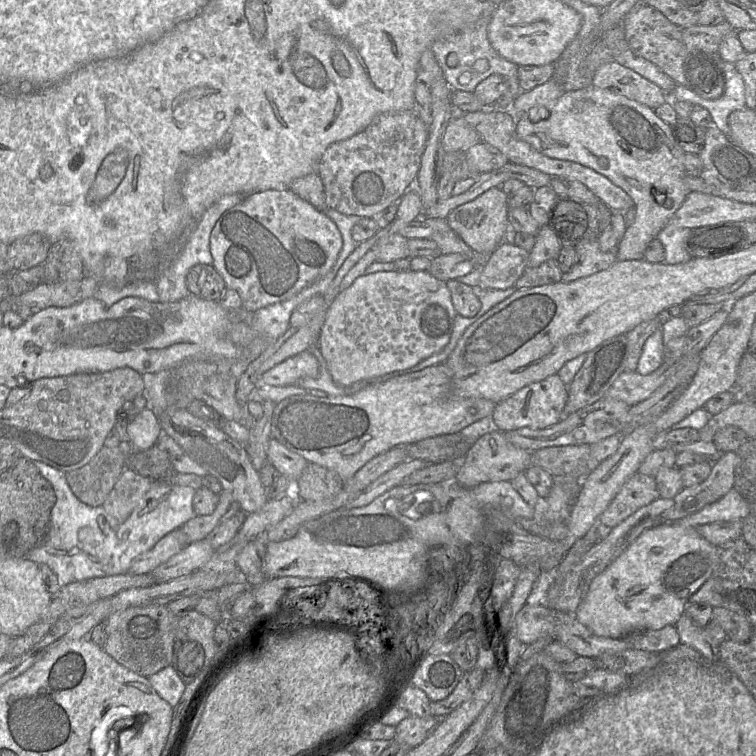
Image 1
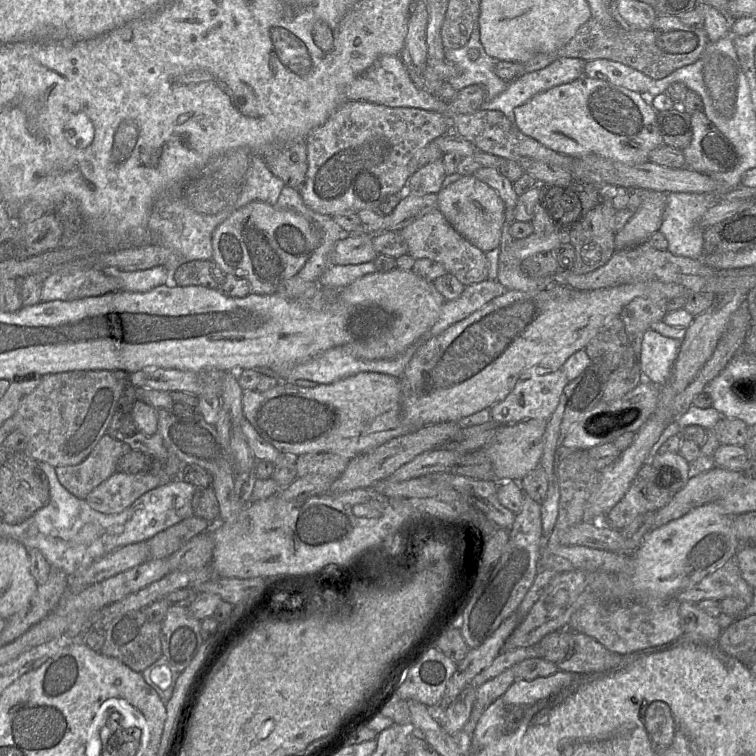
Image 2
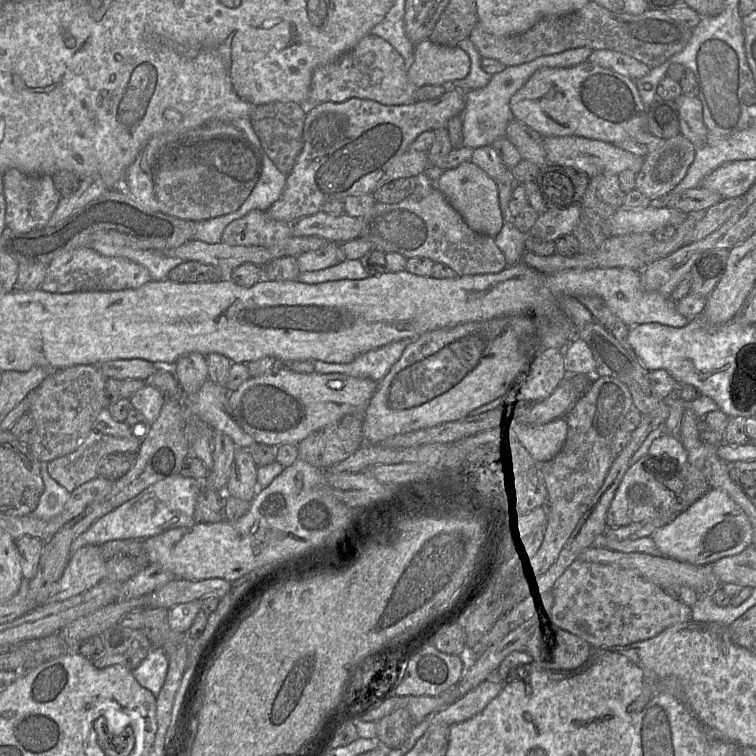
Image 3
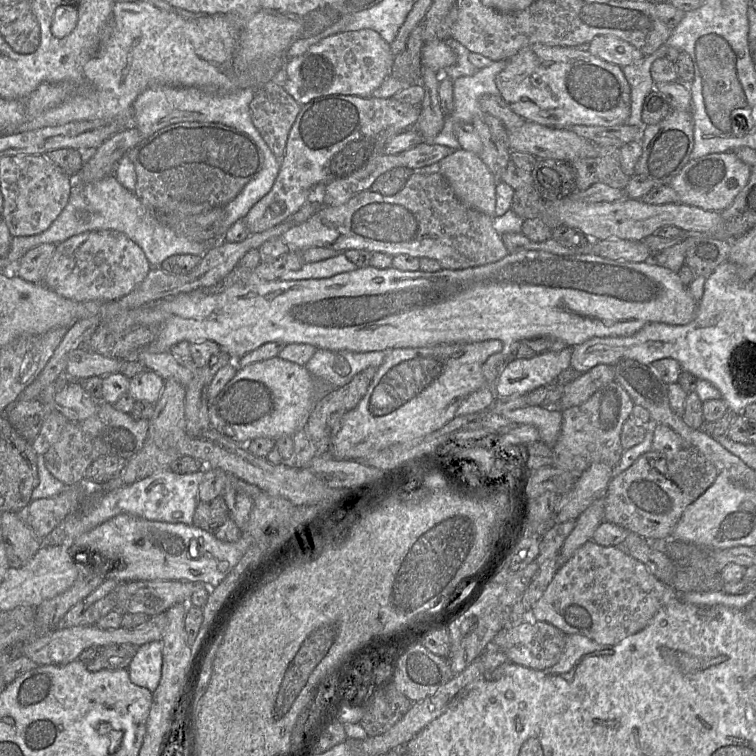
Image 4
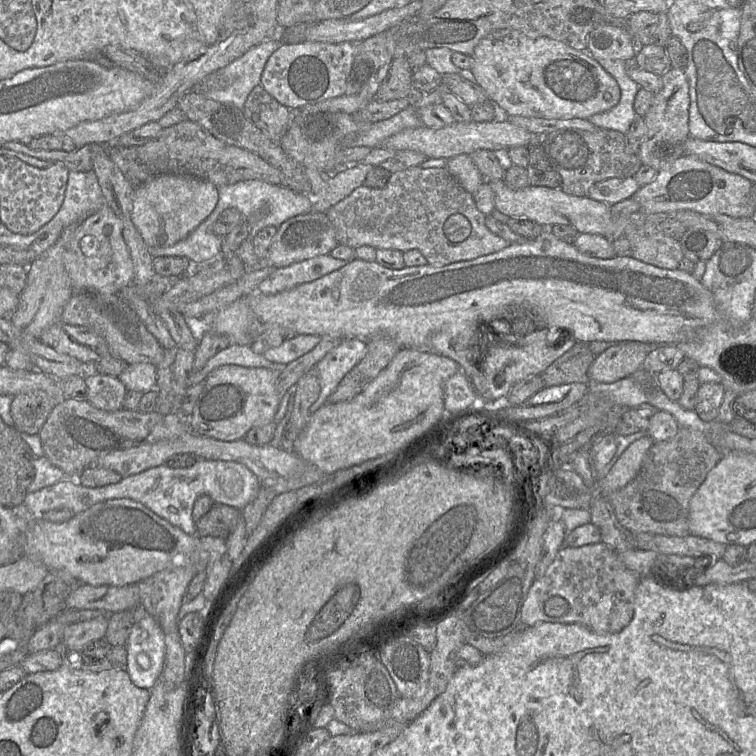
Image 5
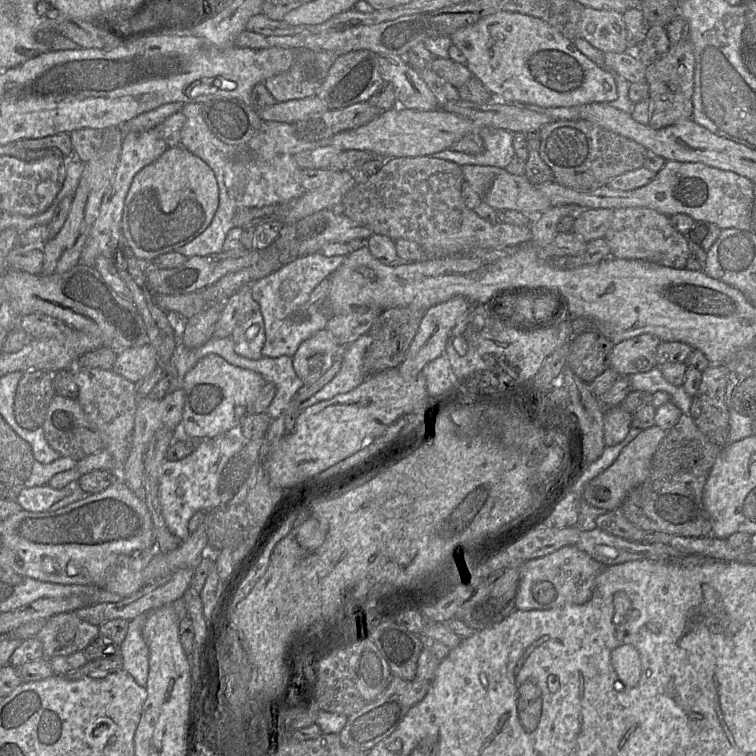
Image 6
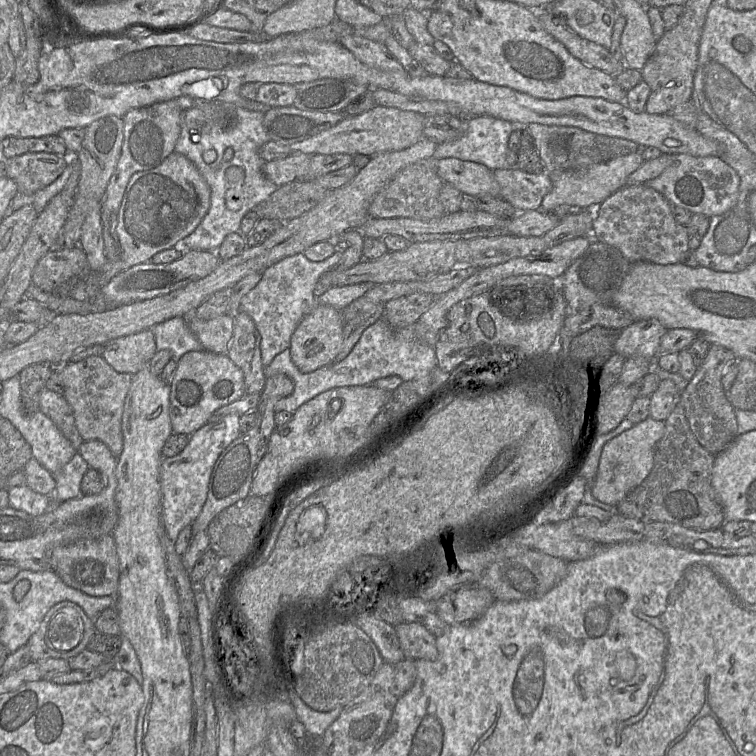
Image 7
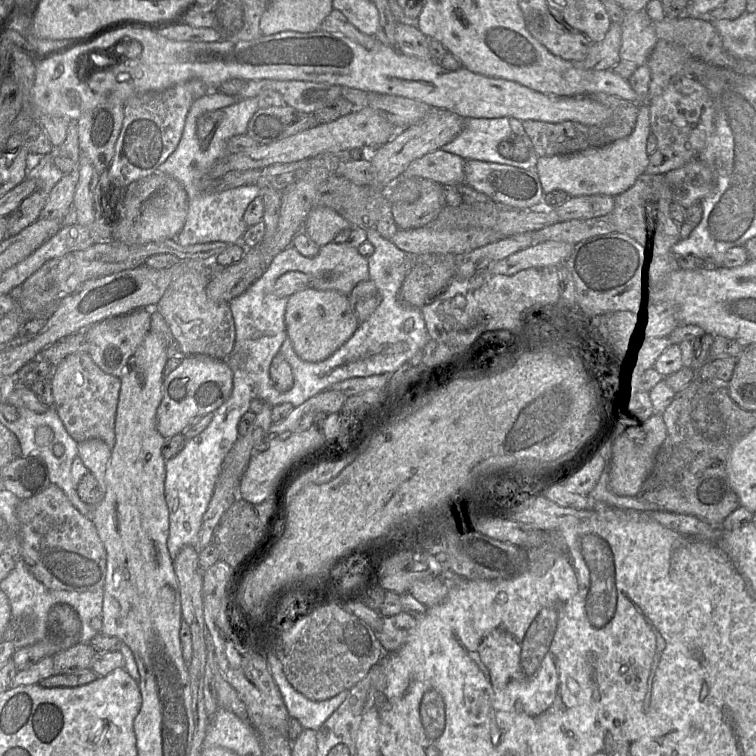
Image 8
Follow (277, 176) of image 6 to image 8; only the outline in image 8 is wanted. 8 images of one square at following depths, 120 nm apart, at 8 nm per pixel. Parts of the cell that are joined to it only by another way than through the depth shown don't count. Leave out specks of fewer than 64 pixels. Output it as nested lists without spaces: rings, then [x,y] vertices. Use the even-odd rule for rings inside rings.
[[[257,97],[244,98],[233,105],[222,109],[223,117],[217,124],[207,149],[202,149],[202,140],[197,135],[197,123],[193,123],[189,116],[184,124],[180,141],[175,151],[156,170],[178,180],[188,195],[188,214],[182,230],[174,238],[183,246],[225,242],[233,244],[238,242],[247,229],[243,219],[247,206],[260,194],[262,189],[256,185],[243,185],[222,191],[213,191],[208,184],[216,179],[211,176],[214,166],[222,161],[227,154],[227,142],[236,135],[247,132],[249,120],[258,110]]]

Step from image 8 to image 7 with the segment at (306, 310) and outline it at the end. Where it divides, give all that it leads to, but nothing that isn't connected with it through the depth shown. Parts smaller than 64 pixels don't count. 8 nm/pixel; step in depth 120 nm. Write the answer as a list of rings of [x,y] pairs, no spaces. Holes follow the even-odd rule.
[[[319,304],[299,323],[291,337],[290,354],[293,363],[303,373],[313,372],[334,362],[344,341],[342,312]]]

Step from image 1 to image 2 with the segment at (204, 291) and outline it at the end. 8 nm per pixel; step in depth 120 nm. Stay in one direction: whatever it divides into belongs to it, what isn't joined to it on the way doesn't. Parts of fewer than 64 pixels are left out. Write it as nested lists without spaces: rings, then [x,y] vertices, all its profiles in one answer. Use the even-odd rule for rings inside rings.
[[[212,259],[195,260],[178,267],[174,273],[174,282],[178,286],[204,286],[221,291],[226,276]]]

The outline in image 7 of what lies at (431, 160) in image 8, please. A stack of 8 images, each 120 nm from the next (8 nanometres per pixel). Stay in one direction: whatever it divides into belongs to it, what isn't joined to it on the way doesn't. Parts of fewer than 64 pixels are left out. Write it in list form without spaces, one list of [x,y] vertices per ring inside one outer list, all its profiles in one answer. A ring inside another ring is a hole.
[[[454,157],[437,159],[437,174],[444,184],[452,185],[462,194],[500,197],[500,185],[493,170],[483,164]]]

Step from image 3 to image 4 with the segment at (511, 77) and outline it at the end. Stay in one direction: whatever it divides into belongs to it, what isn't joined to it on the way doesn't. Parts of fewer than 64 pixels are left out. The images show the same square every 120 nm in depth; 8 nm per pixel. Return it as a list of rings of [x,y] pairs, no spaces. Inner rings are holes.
[[[493,61],[490,66],[477,70],[472,76],[459,77],[452,80],[454,107],[444,114],[445,125],[435,139],[435,144],[461,149],[454,131],[454,124],[473,124],[476,119],[483,119],[484,111],[480,107],[480,98],[490,95],[503,101],[496,85],[497,75],[506,67],[507,61]]]

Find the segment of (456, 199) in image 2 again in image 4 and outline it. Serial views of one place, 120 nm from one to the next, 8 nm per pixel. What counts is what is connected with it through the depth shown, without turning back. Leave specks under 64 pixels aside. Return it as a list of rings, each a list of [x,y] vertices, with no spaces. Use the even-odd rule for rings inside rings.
[[[457,149],[439,162],[439,172],[463,204],[496,217],[497,181],[477,154]]]

